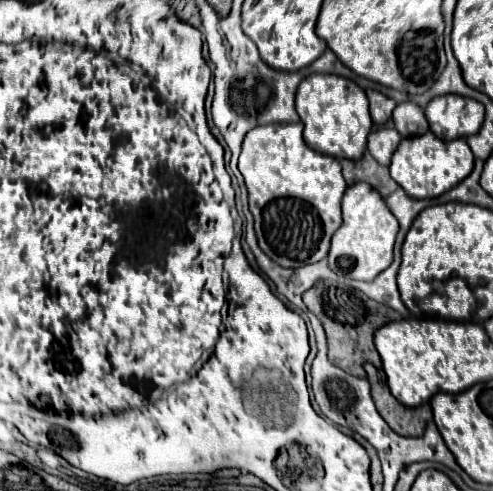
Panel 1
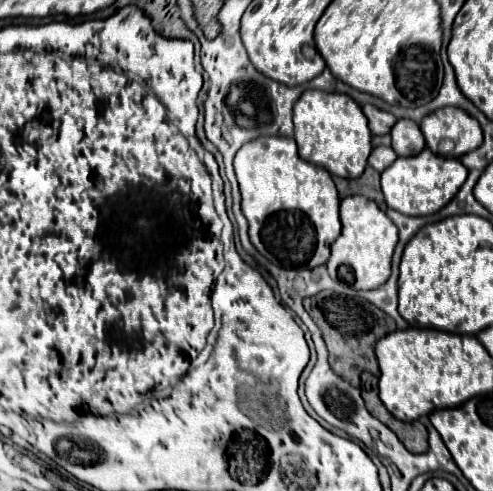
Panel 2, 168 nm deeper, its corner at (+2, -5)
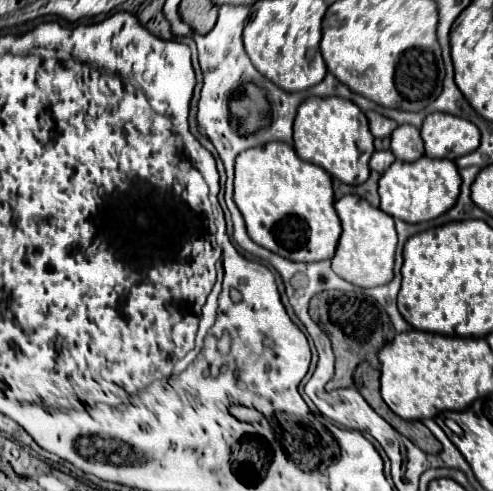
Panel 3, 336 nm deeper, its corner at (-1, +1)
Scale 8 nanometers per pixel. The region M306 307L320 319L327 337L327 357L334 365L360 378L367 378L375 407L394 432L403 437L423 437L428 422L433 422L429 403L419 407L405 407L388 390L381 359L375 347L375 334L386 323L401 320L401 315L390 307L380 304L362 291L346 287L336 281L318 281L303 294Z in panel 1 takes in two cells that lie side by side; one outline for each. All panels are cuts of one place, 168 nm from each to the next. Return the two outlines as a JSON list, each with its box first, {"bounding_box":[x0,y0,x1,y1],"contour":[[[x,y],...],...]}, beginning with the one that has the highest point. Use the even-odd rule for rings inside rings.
[{"bounding_box":[303,281,401,378],"contour":[[[318,281],[303,294],[306,307],[320,319],[327,337],[327,357],[334,365],[360,378],[367,378],[364,364],[372,363],[381,370],[381,359],[375,347],[375,334],[386,323],[401,320],[401,315],[380,304],[362,291],[336,281]]]},{"bounding_box":[364,363,433,437],"contour":[[[372,363],[364,364],[367,381],[371,387],[371,397],[375,407],[394,432],[403,437],[423,437],[428,422],[433,422],[433,412],[429,403],[419,407],[405,407],[388,390],[383,370]]]}]

